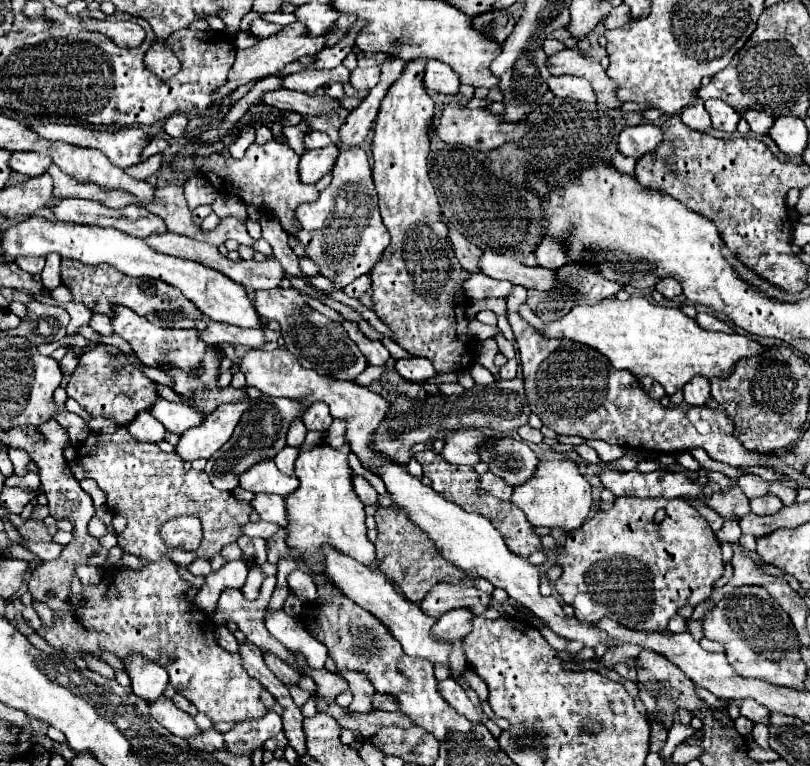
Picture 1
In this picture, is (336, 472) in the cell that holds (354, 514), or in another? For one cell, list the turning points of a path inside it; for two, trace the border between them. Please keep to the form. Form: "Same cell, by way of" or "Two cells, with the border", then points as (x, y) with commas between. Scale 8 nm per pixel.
Same cell, by way of (326, 485)

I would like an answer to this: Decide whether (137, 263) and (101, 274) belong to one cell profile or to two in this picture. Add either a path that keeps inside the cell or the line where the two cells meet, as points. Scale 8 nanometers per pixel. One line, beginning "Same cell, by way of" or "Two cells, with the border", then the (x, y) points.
Two cells, with the border (60, 257), (73, 259), (88, 265), (105, 263), (129, 276), (163, 280), (163, 282), (170, 284), (172, 287), (179, 288), (183, 294)

